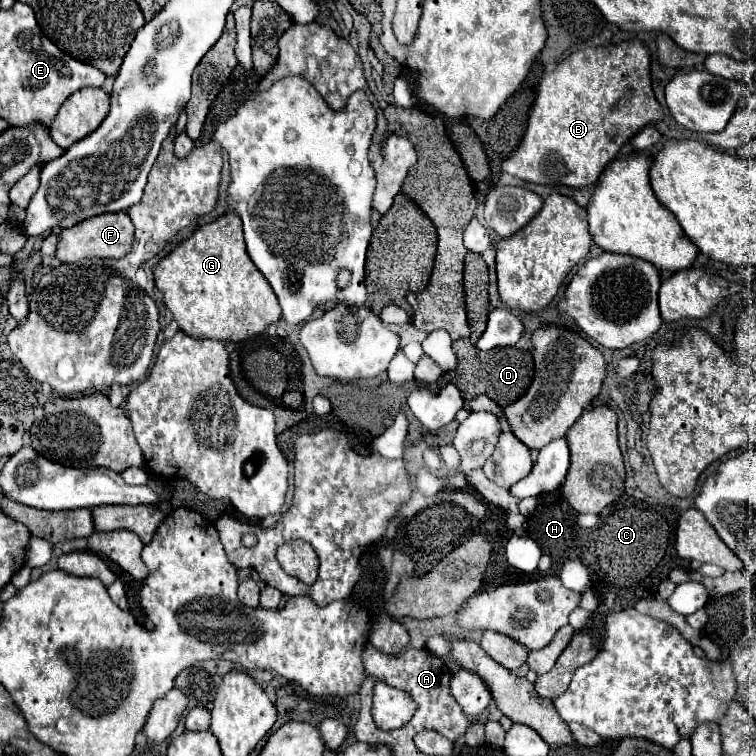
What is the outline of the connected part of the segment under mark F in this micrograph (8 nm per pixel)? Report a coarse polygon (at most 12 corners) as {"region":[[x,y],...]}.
{"region":[[100,214],[58,232],[56,258],[122,258],[134,226]]}

